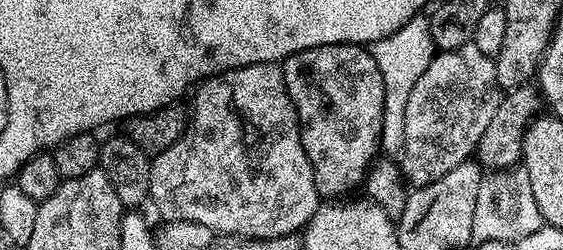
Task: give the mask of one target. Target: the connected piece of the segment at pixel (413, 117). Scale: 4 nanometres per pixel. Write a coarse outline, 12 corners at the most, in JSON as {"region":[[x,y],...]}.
{"region":[[471,43],[435,52],[404,110],[403,178],[471,160],[503,96]]}

